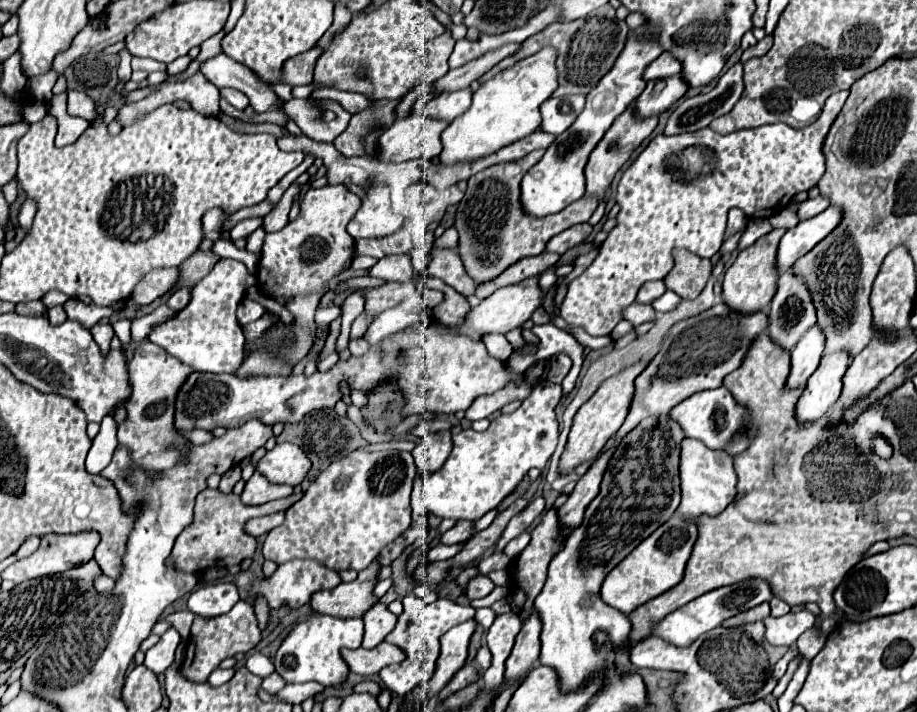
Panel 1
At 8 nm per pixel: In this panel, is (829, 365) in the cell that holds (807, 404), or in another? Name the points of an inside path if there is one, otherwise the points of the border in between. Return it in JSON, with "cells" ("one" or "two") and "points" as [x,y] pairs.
{"cells":"one","points":[[808,404]]}

